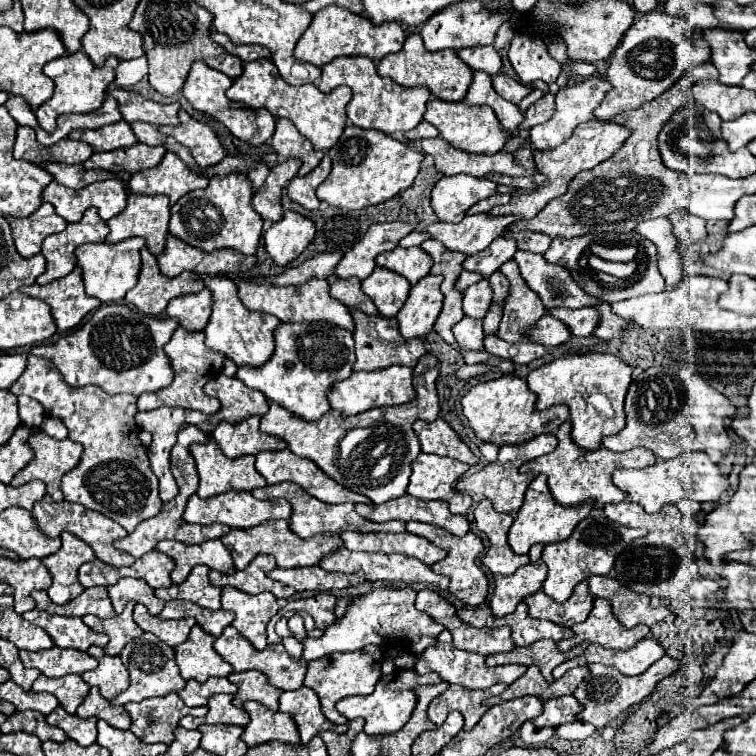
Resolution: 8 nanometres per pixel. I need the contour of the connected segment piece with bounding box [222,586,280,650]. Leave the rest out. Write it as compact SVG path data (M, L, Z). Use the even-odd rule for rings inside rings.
M226 586L222 588L222 608L224 610L232 610L234 612L234 620L232 620L232 626L258 650L266 648L268 642L266 642L266 624L270 622L270 618L280 610L280 604L278 604L278 598L274 598L270 592L262 592L262 594L246 594L242 590L236 590L232 586Z

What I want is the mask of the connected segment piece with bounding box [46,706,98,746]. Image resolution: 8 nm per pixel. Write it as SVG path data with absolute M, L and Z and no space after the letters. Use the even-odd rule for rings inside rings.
M58 706L54 712L46 716L46 722L62 728L68 734L68 738L76 740L80 746L90 746L96 742L96 736L98 736L96 718L78 718L68 714L62 706Z

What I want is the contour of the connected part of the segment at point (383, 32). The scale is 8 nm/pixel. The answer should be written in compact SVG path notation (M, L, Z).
M328 6L328 8L322 8L316 12L308 30L298 40L298 44L294 48L294 56L298 60L310 62L314 66L324 66L338 56L368 56L372 60L382 60L386 54L398 52L404 44L404 38L406 38L406 34L400 28L400 24L390 22L390 24L374 26L368 18L346 12L346 8Z

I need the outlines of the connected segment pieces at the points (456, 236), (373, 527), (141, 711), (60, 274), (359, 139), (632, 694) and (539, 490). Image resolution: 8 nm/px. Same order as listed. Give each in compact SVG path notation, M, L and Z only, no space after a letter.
M490 212L486 214L474 214L466 216L458 224L448 224L448 222L436 222L432 226L426 226L426 232L430 238L440 240L446 248L464 252L468 256L482 252L484 248L490 246L492 240L496 240L508 224L512 224L516 216L492 216Z
M282 482L278 486L264 486L264 488L256 488L252 490L254 498L258 500L274 500L274 498L286 498L292 504L292 516L290 516L290 530L300 530L296 532L300 538L312 538L316 534L342 534L346 530L354 530L354 532L406 532L406 522L382 522L376 524L372 520L362 518L360 514L356 514L354 504L346 502L346 504L326 504L320 502L318 498L312 498L304 488L300 488L294 482Z
M174 692L160 698L146 698L142 702L128 702L124 706L132 718L130 732L136 734L142 742L172 742L172 732L178 726L178 720L186 714L204 716L206 706L188 708Z
M88 208L80 222L68 224L60 234L52 234L42 244L42 256L46 258L46 272L36 278L38 284L50 284L64 278L74 266L74 250L80 244L104 242L108 236L108 224L98 216L96 208Z
M346 126L338 144L328 150L328 156L332 158L332 172L318 186L316 196L342 210L358 210L390 200L414 182L420 172L420 162L424 160L424 154L408 144L384 132L362 130L358 126Z
M662 656L660 660L656 660L652 664L650 670L646 670L644 674L638 674L638 676L624 676L620 674L616 668L612 666L604 666L604 664L588 664L588 676L582 680L582 684L574 690L574 696L582 702L584 710L578 714L578 720L582 722L590 722L594 724L596 728L602 728L606 726L612 718L616 718L620 712L624 712L628 706L632 704L638 704L642 698L646 698L654 686L670 676L672 672L678 670L678 660L670 658L670 656Z
M538 474L532 480L532 484L528 486L526 500L524 500L522 508L518 510L518 516L516 516L516 520L514 520L514 524L512 524L510 532L508 532L508 544L512 546L512 550L516 554L528 554L532 544L538 544L538 542L542 542L542 544L562 542L572 534L576 524L590 514L592 508L594 508L594 504L590 504L590 502L580 504L580 506L562 506L562 504L558 504L552 498L552 492L550 492L550 488L546 484L546 476Z

